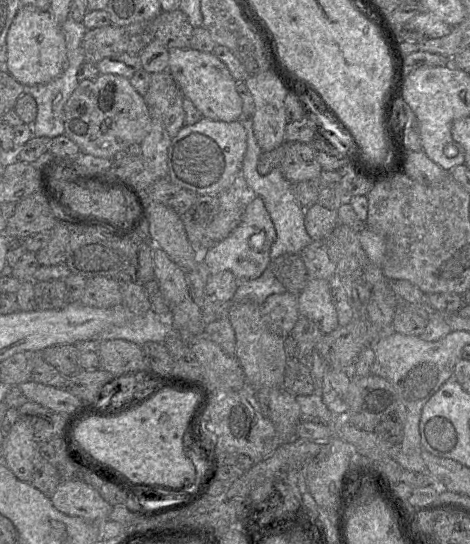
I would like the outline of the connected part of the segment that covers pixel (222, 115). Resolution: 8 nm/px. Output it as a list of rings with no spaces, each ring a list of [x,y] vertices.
[[[193,48],[169,49],[167,71],[183,96],[192,101],[204,118],[223,122],[241,119],[242,100],[236,90],[237,81],[232,77],[227,66],[213,52],[201,52]]]

